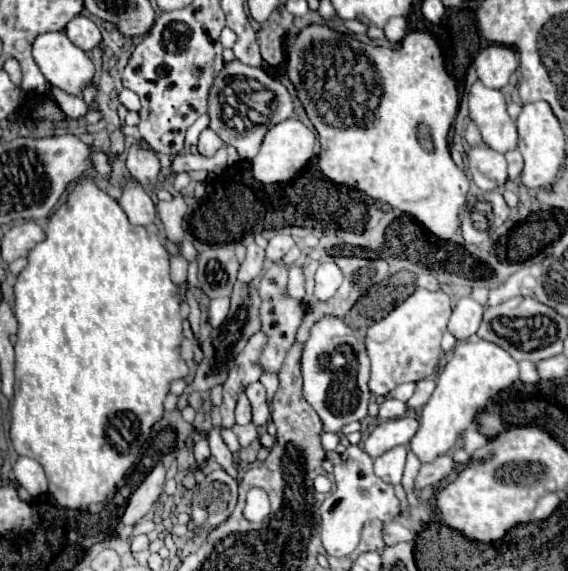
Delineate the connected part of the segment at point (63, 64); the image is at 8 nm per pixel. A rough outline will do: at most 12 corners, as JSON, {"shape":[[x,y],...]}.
{"shape":[[63,31],[41,33],[33,59],[69,95],[93,79],[93,63]]}

